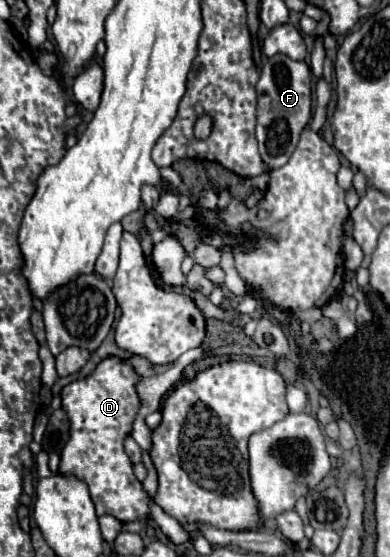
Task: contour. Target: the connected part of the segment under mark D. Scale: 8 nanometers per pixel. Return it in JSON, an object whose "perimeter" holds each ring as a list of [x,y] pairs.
{"perimeter":[[[118,356],[104,358],[96,370],[62,388],[62,410],[70,410],[70,440],[60,452],[60,474],[74,476],[88,484],[96,514],[112,514],[120,522],[142,520],[150,514],[148,494],[132,472],[132,462],[124,452],[124,438],[132,432],[132,422],[140,408],[136,384],[140,376]]]}

